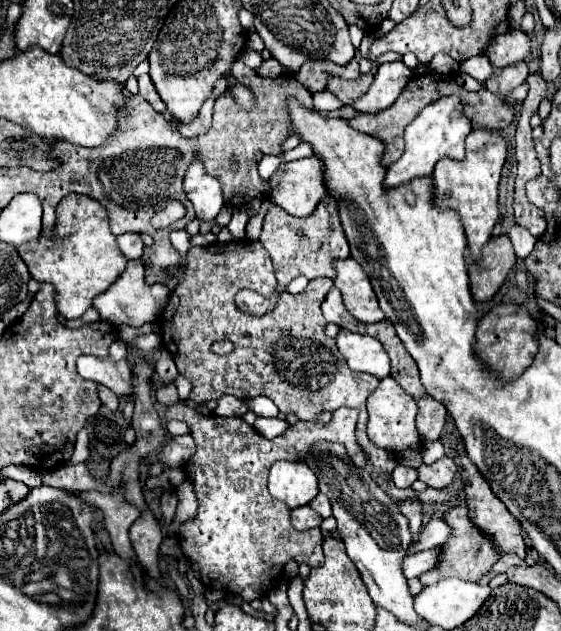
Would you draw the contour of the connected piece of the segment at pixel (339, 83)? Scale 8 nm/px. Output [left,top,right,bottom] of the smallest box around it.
[327,72,373,106]

